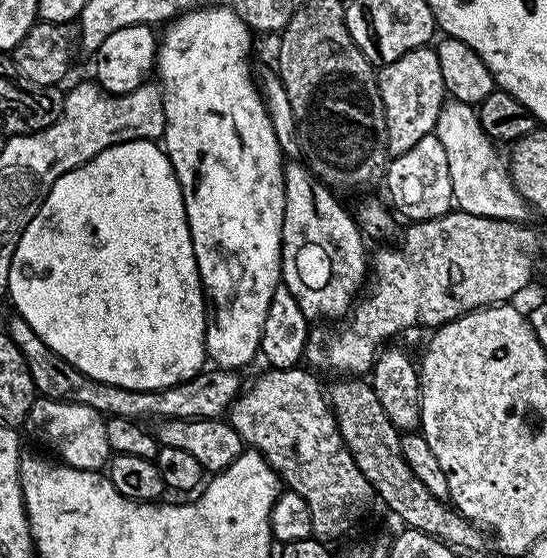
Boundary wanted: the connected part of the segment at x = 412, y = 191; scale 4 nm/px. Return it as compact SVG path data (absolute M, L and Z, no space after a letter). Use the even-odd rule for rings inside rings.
M432 133L421 137L413 149L394 156L386 164L387 191L391 194L390 206L407 221L436 219L452 210L453 185L449 181L449 160L445 158L445 148Z

